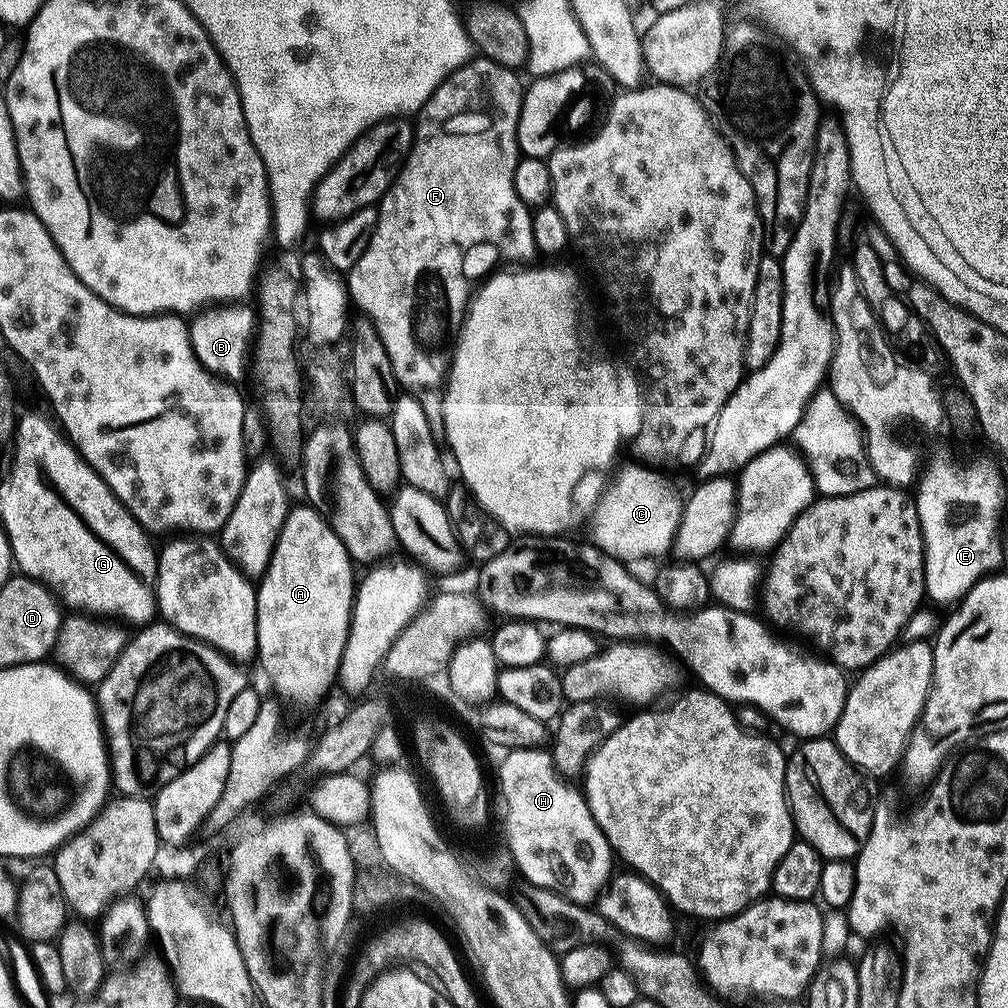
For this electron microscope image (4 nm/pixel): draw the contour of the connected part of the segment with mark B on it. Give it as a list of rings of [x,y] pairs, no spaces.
[[[240,302],[231,306],[218,306],[201,311],[193,315],[190,320],[188,337],[192,343],[192,349],[201,367],[216,378],[223,378],[228,382],[245,379],[246,369],[250,364],[250,345],[254,340],[254,331],[258,324],[258,316]]]

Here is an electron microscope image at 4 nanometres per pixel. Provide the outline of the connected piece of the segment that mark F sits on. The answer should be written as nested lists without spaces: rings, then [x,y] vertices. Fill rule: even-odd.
[[[473,58],[464,64],[454,74],[445,76],[444,81],[430,94],[430,98],[420,107],[420,111],[414,120],[414,135],[412,137],[412,149],[404,157],[396,179],[392,182],[392,187],[380,197],[378,201],[378,211],[376,213],[376,229],[372,231],[372,237],[368,239],[366,250],[362,258],[354,267],[348,269],[346,279],[346,292],[357,304],[359,311],[371,318],[372,325],[376,327],[376,333],[382,338],[386,346],[386,354],[392,363],[393,377],[404,388],[409,385],[424,386],[431,389],[433,384],[441,383],[446,372],[446,348],[444,343],[449,343],[454,329],[461,323],[466,305],[470,300],[470,288],[464,285],[464,263],[468,260],[468,252],[474,259],[480,260],[484,256],[484,244],[492,248],[495,244],[500,244],[500,252],[512,262],[524,262],[527,256],[537,255],[538,249],[534,242],[532,233],[532,212],[529,205],[518,198],[518,190],[514,190],[514,170],[518,159],[518,149],[516,146],[516,131],[518,130],[518,118],[520,117],[520,104],[524,100],[524,88],[515,71],[510,68],[503,68],[500,64],[487,58]]]

